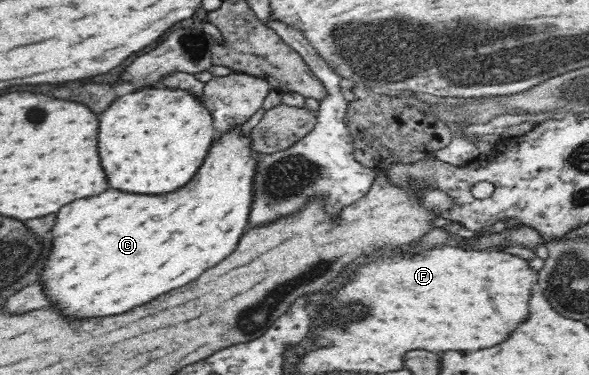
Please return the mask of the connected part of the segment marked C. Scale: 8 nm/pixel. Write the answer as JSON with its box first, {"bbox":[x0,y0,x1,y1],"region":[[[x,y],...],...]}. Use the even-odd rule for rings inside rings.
{"bbox":[41,125,260,318],"region":[[[233,125],[228,131],[217,132],[209,152],[203,161],[203,166],[195,172],[195,178],[191,178],[191,184],[185,184],[183,188],[179,188],[177,192],[169,192],[169,194],[159,194],[159,196],[149,196],[149,194],[131,194],[131,192],[119,192],[119,190],[105,190],[103,194],[99,196],[91,196],[91,198],[83,198],[83,200],[75,200],[67,206],[63,206],[59,212],[57,212],[57,222],[51,230],[51,242],[53,242],[53,248],[51,248],[51,254],[45,262],[45,268],[43,268],[43,274],[41,274],[41,280],[43,280],[43,286],[45,286],[45,294],[51,296],[51,300],[59,306],[59,308],[65,308],[63,312],[69,314],[69,316],[81,316],[81,318],[91,318],[91,316],[111,316],[111,314],[123,314],[135,306],[141,306],[141,304],[147,304],[149,300],[157,298],[159,294],[165,294],[169,290],[175,290],[175,288],[181,288],[185,284],[189,284],[191,280],[199,278],[207,268],[219,264],[221,260],[225,260],[231,252],[235,252],[241,236],[243,236],[243,230],[247,228],[247,222],[249,222],[249,214],[251,212],[251,204],[254,202],[253,198],[253,178],[255,178],[255,168],[257,168],[257,162],[259,162],[260,154],[257,151],[251,149],[251,137],[245,134],[241,134],[241,125]]]}

